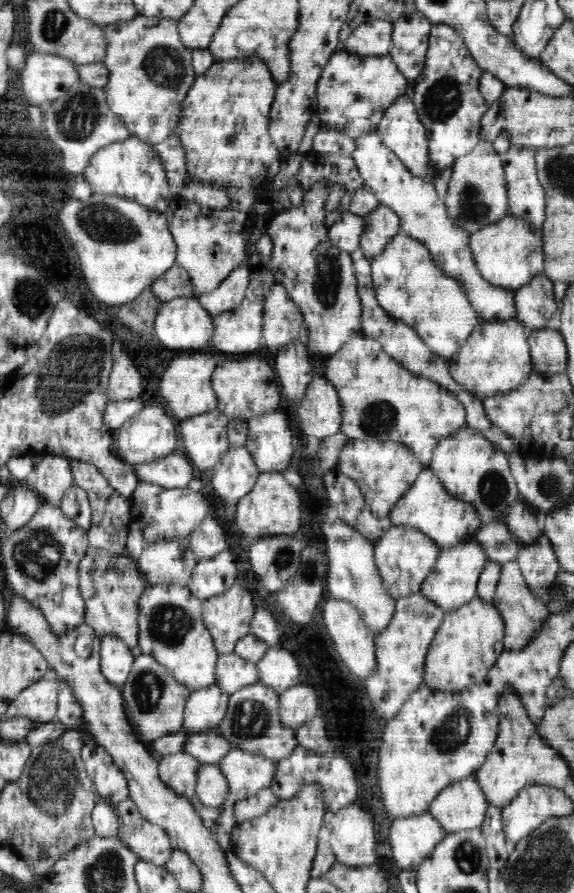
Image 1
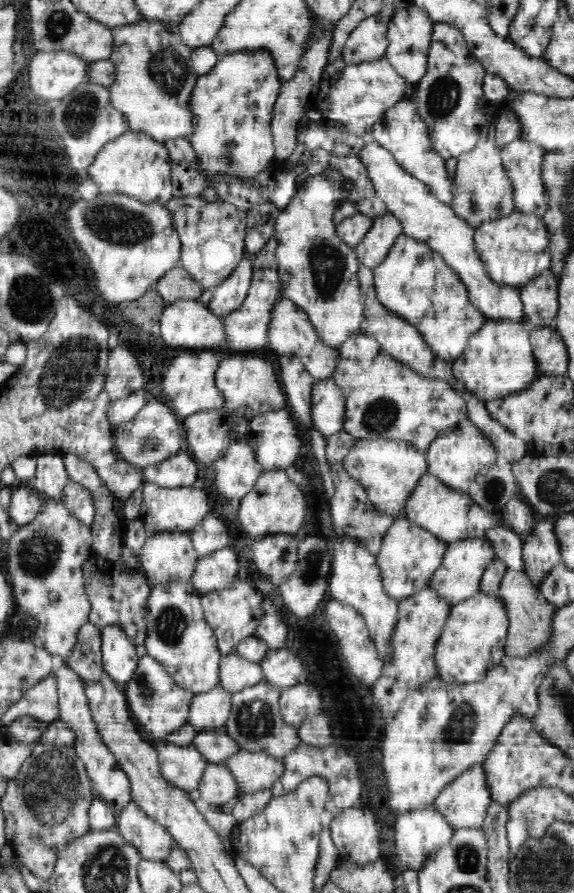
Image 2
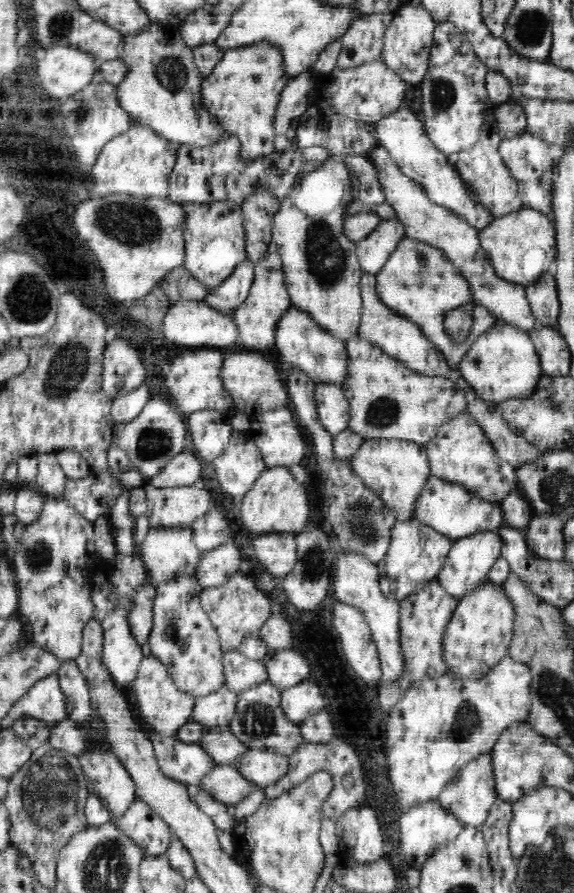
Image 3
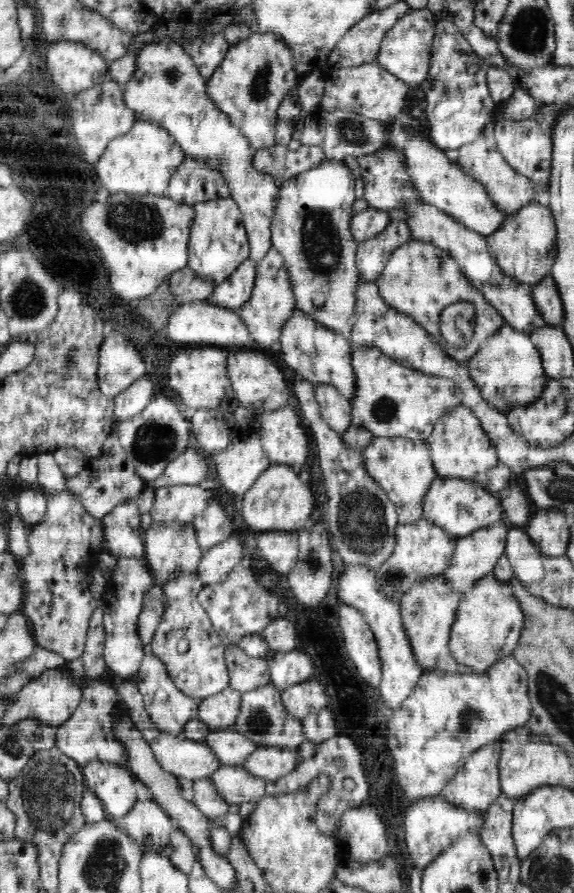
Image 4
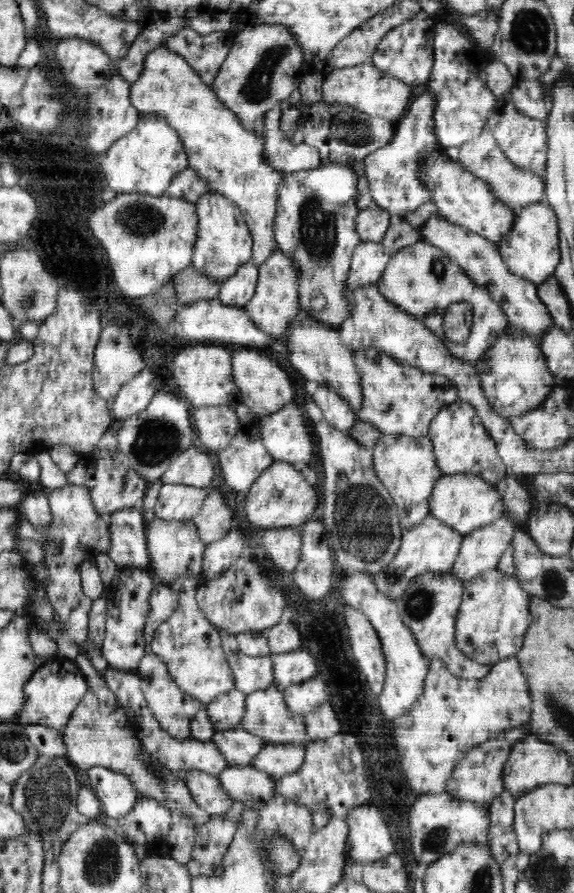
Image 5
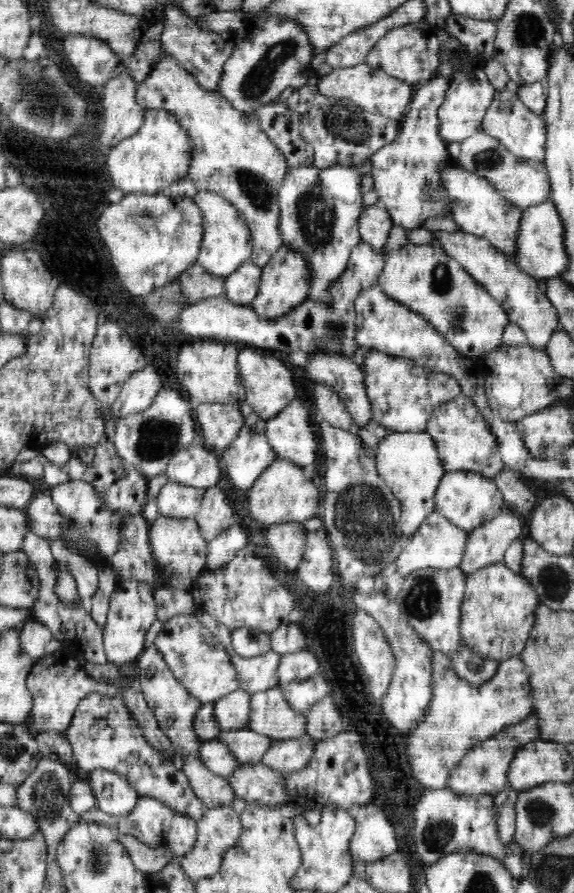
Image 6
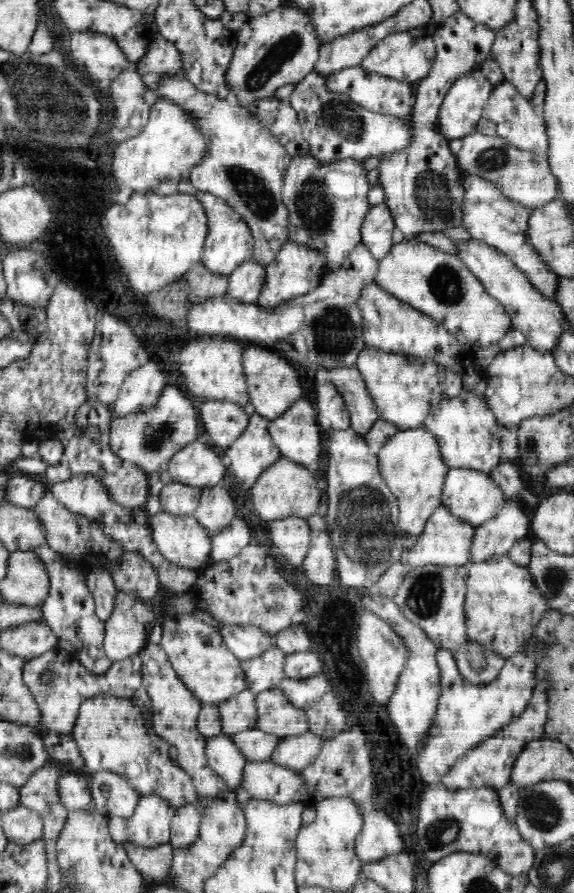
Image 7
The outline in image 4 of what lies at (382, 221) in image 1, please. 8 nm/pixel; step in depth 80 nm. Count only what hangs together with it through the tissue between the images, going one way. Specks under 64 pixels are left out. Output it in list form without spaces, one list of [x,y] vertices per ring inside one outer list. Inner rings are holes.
[[[396,221],[376,236],[361,241],[356,249],[357,282],[374,281],[382,274],[385,264],[395,248],[414,240],[407,221]]]

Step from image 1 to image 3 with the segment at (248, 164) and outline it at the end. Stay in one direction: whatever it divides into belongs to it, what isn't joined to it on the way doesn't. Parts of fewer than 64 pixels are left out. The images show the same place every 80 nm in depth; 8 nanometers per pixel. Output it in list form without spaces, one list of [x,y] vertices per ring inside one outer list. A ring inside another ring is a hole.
[[[258,42],[250,44],[248,47],[224,50],[219,64],[215,66],[210,76],[204,78],[200,85],[201,106],[204,110],[209,111],[212,118],[219,123],[219,126],[223,127],[228,136],[233,137],[235,143],[240,145],[239,161],[241,163],[252,162],[275,152],[275,111],[284,88],[292,79],[292,77],[286,75],[283,56],[280,54],[279,48],[268,42]]]

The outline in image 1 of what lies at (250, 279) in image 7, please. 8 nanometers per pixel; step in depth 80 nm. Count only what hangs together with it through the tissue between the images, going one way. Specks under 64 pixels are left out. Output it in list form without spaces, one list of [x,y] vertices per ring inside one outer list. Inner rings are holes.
[[[242,262],[213,291],[202,294],[199,301],[213,317],[233,311],[244,300],[250,279],[249,266]]]

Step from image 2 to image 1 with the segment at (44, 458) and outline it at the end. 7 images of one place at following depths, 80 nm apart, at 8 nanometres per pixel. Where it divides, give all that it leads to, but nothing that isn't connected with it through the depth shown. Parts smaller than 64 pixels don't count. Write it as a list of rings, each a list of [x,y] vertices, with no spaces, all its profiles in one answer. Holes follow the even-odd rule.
[[[56,455],[42,457],[35,464],[35,470],[29,474],[28,480],[43,501],[56,506],[61,505],[64,492],[74,483],[70,461]]]

